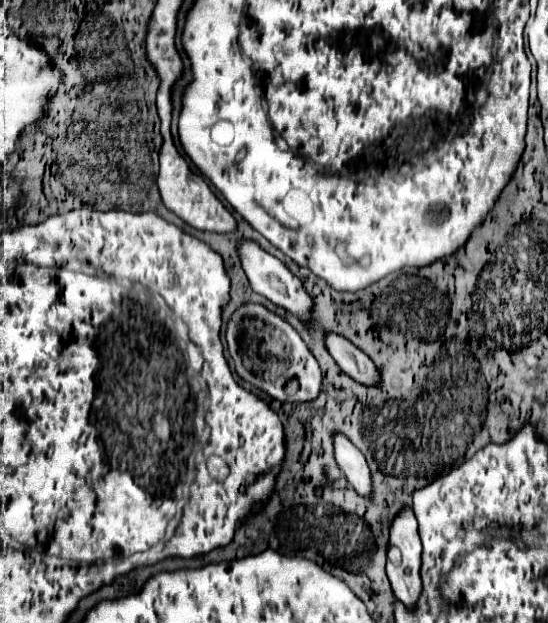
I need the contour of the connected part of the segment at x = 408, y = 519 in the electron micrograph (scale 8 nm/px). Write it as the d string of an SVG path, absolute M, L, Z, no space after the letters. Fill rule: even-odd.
M402 507L396 517L390 523L390 541L388 541L388 563L386 563L386 573L392 583L394 597L400 599L406 607L414 607L414 603L420 597L422 591L422 581L420 581L420 537L418 537L418 523L410 507Z

